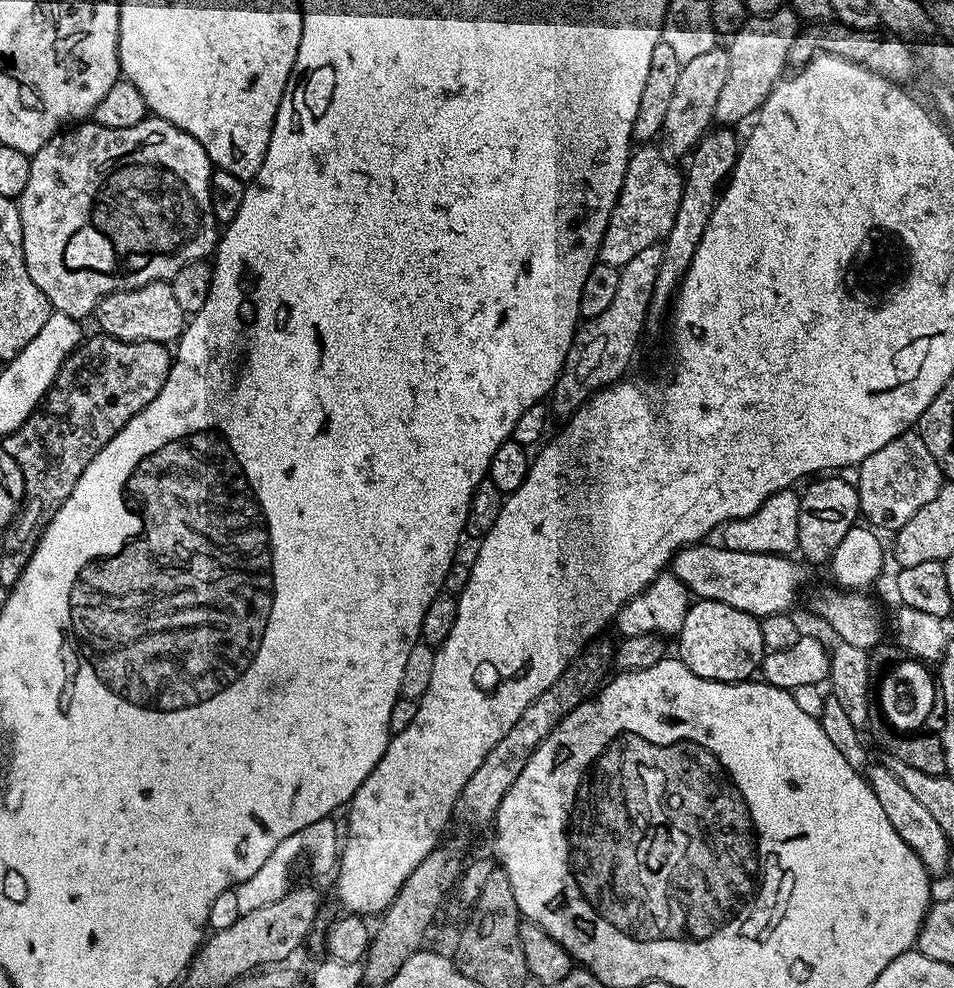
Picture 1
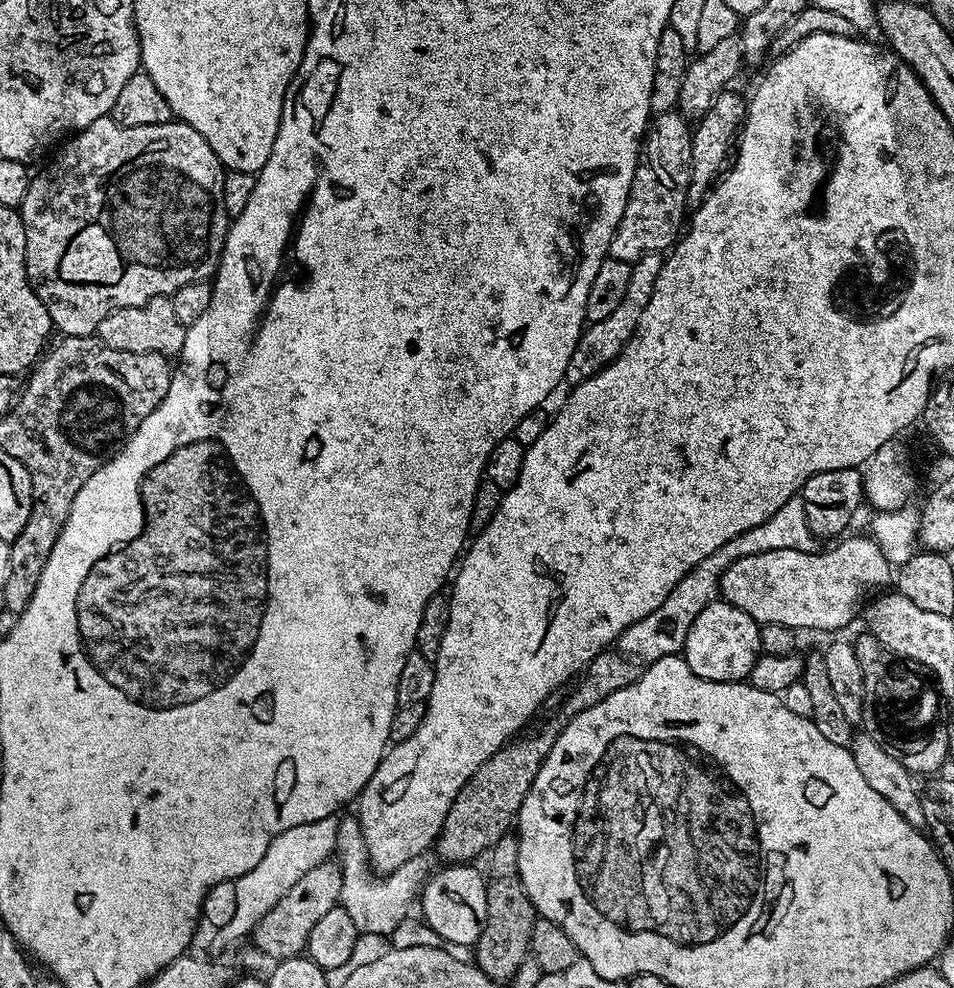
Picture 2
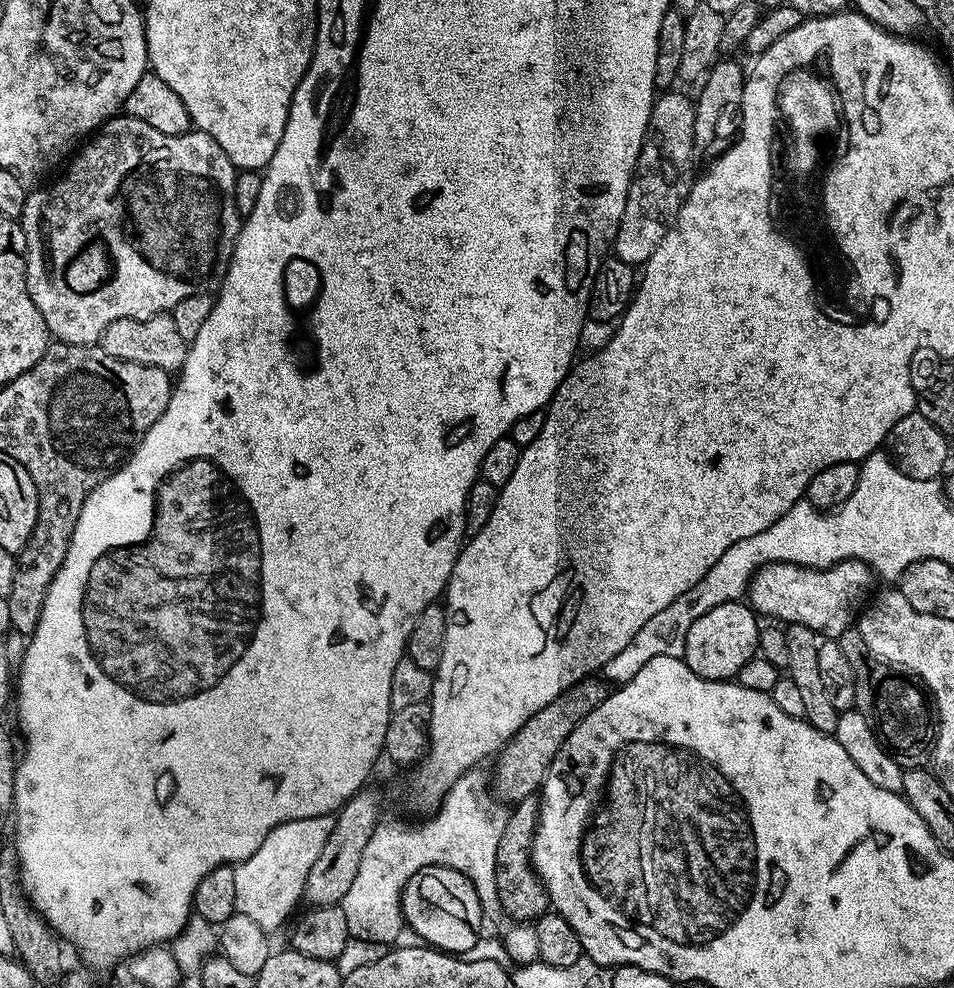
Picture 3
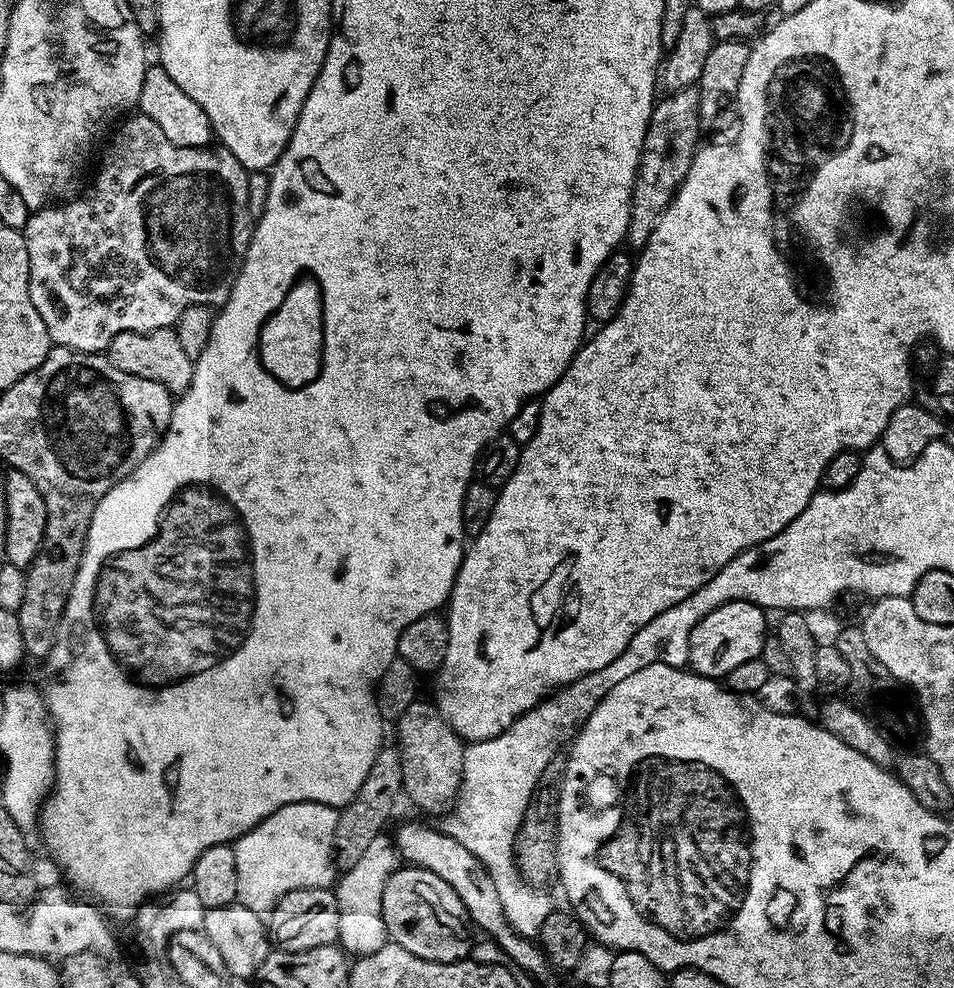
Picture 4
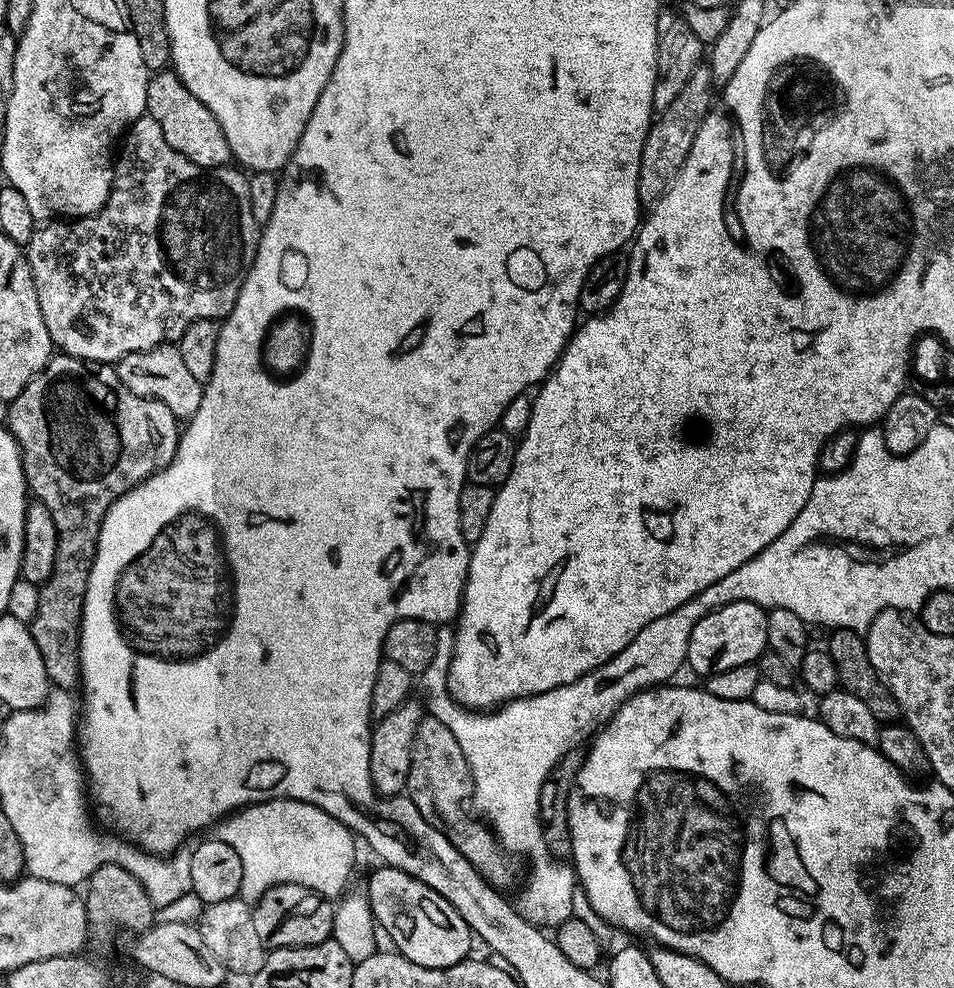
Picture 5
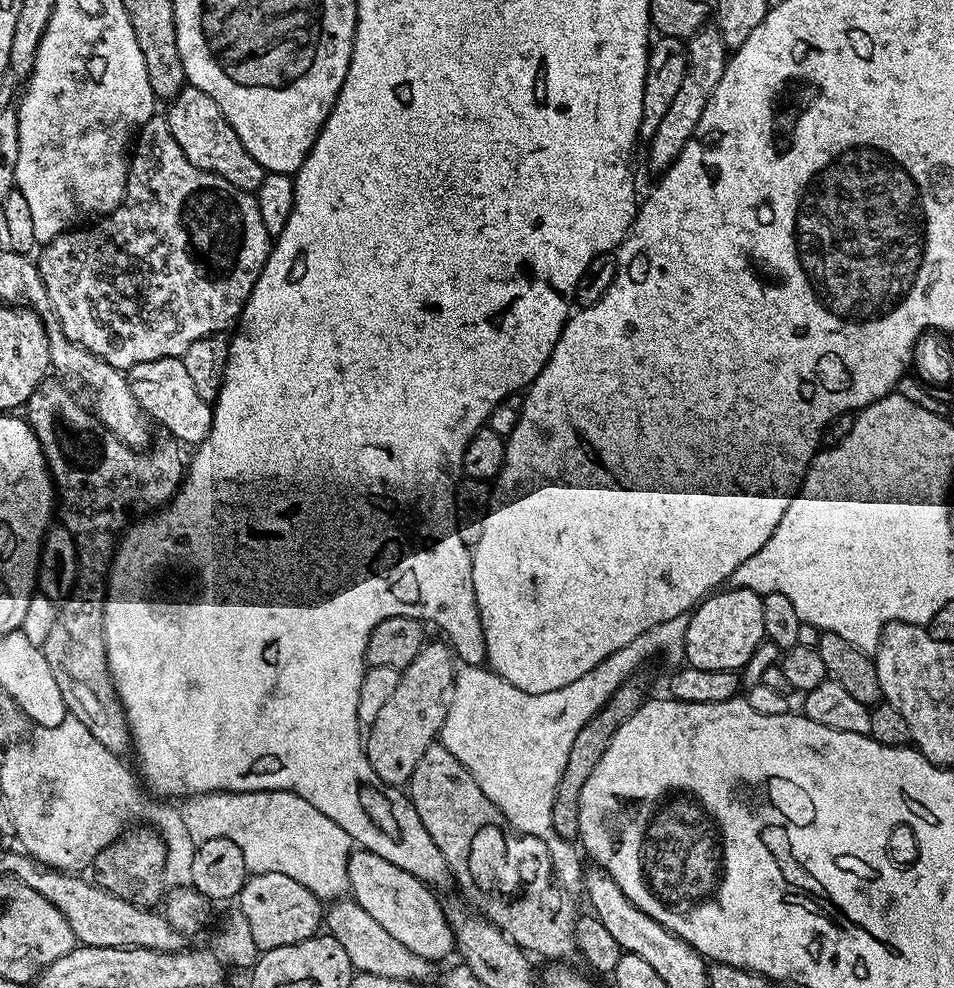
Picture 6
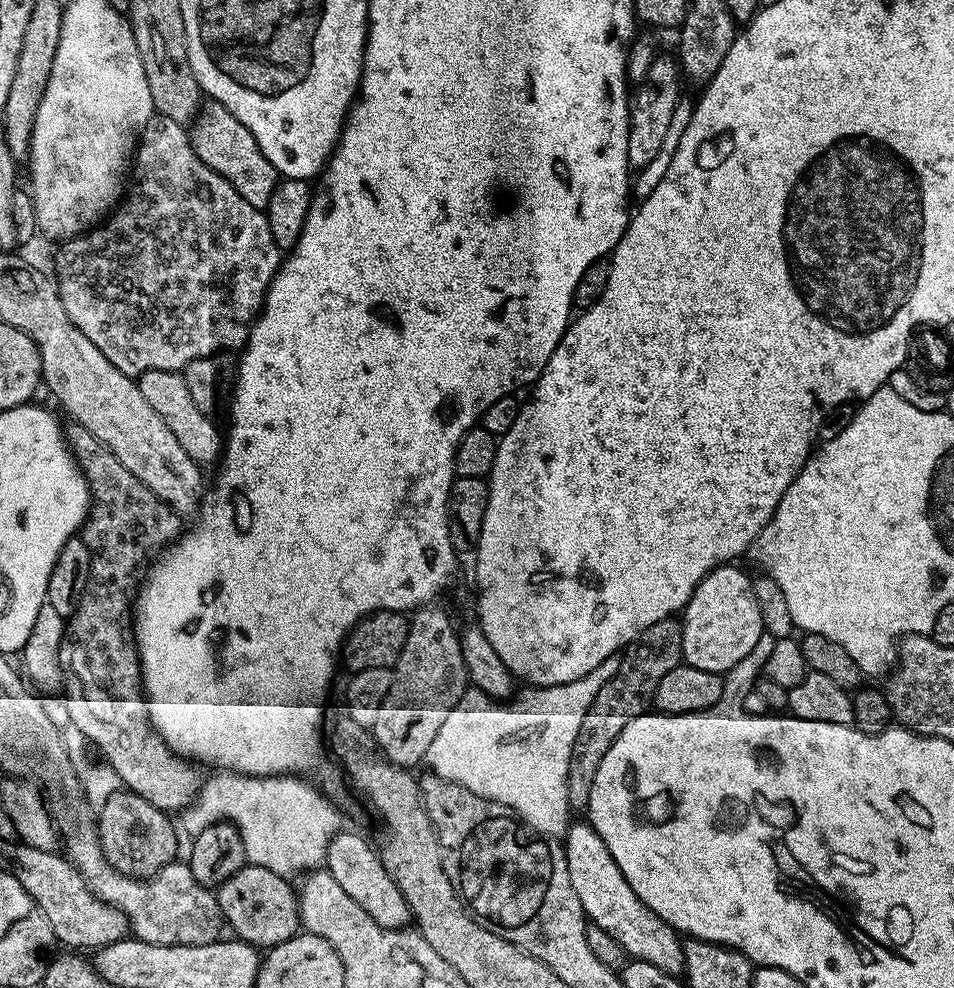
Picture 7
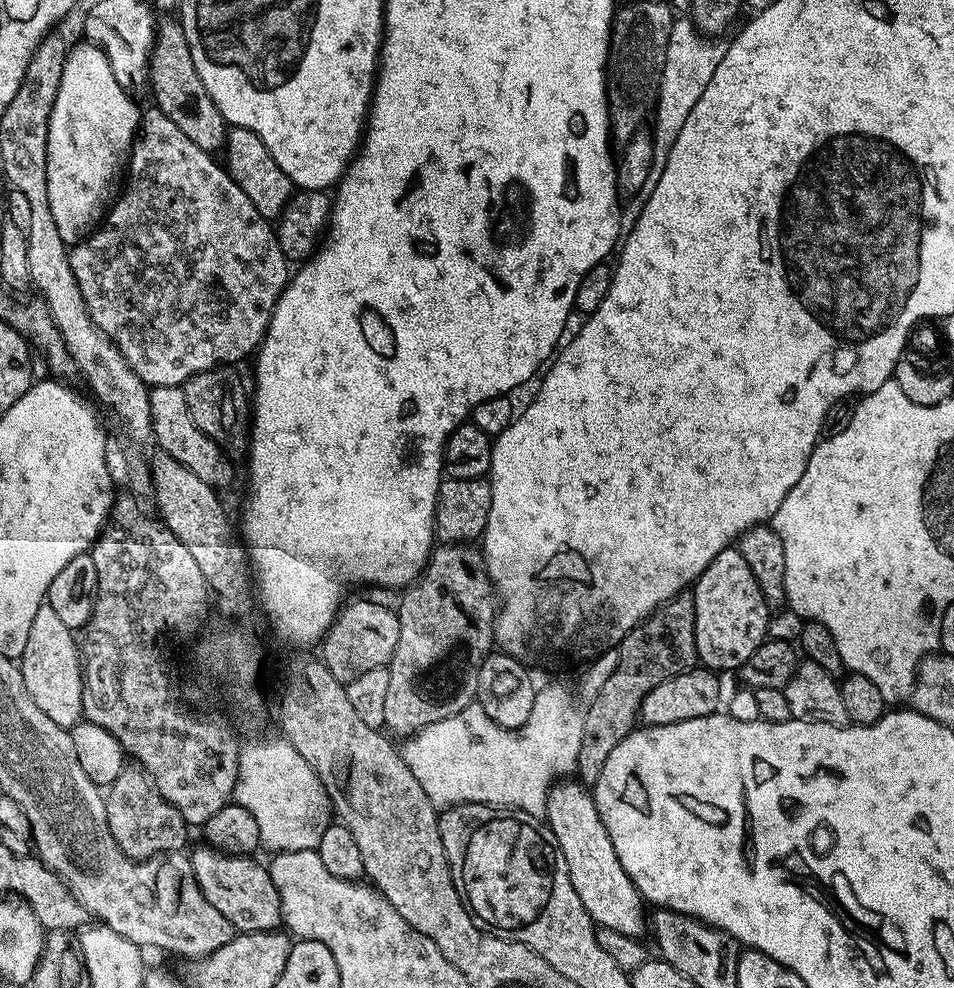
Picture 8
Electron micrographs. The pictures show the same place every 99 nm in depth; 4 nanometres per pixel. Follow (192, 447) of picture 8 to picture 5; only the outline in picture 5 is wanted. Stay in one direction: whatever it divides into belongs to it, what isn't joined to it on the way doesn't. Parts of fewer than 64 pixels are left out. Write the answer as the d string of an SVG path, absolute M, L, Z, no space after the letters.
M175 343L160 344L150 350L138 350L134 354L126 354L114 365L118 378L126 386L126 390L134 390L142 398L154 398L168 407L177 418L191 418L202 402L204 384L190 375L190 370Z

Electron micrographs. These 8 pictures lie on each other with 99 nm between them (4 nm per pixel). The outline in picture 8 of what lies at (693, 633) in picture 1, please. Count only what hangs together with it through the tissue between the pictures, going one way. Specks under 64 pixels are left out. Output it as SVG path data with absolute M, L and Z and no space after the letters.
M739 547L722 550L722 554L702 570L690 595L694 598L697 661L720 674L741 668L768 635L770 609Z

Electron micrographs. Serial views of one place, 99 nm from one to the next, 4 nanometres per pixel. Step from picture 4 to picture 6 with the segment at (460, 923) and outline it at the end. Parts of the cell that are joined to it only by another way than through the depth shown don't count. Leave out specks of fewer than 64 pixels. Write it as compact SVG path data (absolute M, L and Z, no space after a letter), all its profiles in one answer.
M353 849L347 862L349 891L364 910L402 946L429 962L444 959L455 951L455 936L445 909L421 880L379 858L373 852Z

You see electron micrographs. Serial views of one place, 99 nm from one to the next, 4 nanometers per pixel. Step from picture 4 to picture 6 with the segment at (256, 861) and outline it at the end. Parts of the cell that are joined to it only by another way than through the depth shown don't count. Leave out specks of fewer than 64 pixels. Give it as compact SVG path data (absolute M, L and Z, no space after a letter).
M288 791L210 792L187 797L179 809L194 844L218 837L231 840L243 852L253 875L286 874L324 902L349 891L347 862L354 849L350 834L300 795Z

